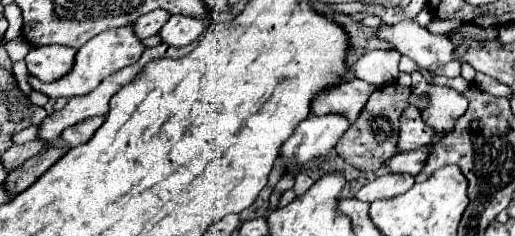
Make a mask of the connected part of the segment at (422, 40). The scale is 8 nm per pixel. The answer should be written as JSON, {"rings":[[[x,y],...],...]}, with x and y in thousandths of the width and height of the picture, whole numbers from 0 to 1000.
{"rings":[[[781,85],[773,102],[738,102],[730,119],[730,161],[757,178],[769,220],[796,237],[819,288],[835,288],[850,263],[874,263],[882,186],[866,153],[843,153],[819,119],[808,85]]]}

